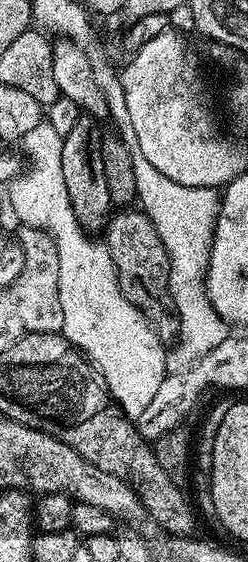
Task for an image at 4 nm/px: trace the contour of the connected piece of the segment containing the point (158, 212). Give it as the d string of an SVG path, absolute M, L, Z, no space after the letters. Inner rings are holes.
M126 128L126 132L118 137L132 154L137 203L156 227L168 254L170 303L179 322L178 341L173 345L175 348L171 349L168 360L171 365L189 367L230 335L229 325L211 306L205 285L215 222L221 208L221 193L216 188L183 186L165 177L140 153L133 128Z

